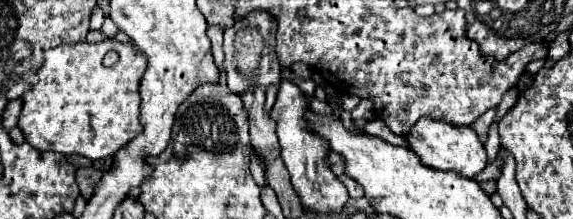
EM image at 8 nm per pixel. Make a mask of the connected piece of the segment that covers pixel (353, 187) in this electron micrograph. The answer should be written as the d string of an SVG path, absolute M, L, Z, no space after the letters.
M345 174L340 175L338 177L344 185L346 185L346 189L348 189L348 193L350 193L350 197L364 197L364 189L362 189L362 185L360 183L356 183L354 179L351 179Z

